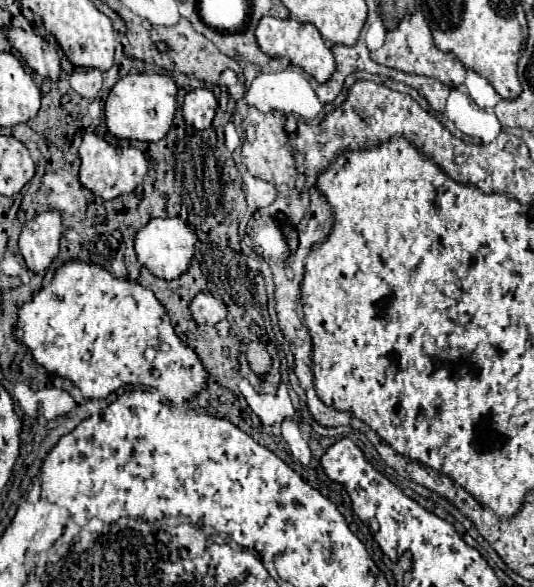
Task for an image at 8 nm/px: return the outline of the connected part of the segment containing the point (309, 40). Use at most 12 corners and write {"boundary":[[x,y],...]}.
{"boundary":[[262,16],[256,42],[318,82],[336,70],[314,24]]}

